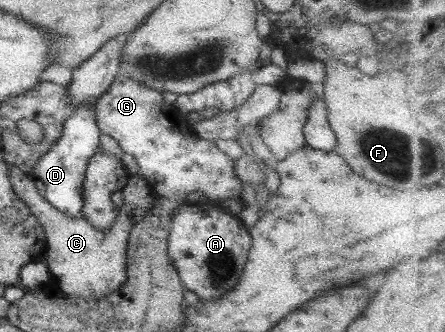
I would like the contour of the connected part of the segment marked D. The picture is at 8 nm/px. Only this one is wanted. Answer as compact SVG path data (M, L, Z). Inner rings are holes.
M94 102L77 105L71 108L70 115L65 119L61 137L34 165L32 181L36 191L54 209L71 218L79 217L83 204L82 182L87 161L98 150L100 130L95 122Z

